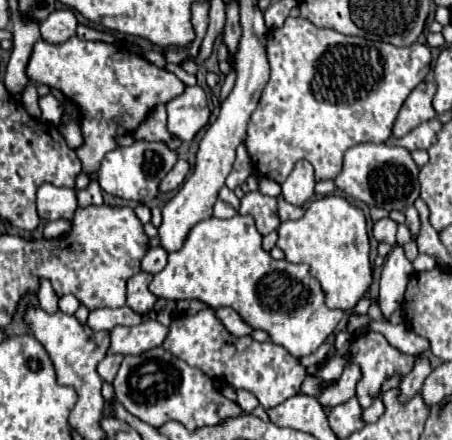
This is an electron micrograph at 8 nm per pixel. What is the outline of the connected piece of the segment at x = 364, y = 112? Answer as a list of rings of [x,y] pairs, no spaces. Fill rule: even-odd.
[[[288,17],[280,29],[268,35],[270,79],[262,91],[260,103],[250,117],[246,147],[256,171],[264,177],[284,183],[294,163],[306,159],[312,163],[316,181],[334,179],[342,171],[342,155],[358,143],[384,143],[392,135],[392,125],[410,91],[424,81],[430,71],[432,55],[428,45],[412,43],[396,47],[392,43],[348,37],[334,29],[314,27],[308,19]]]

